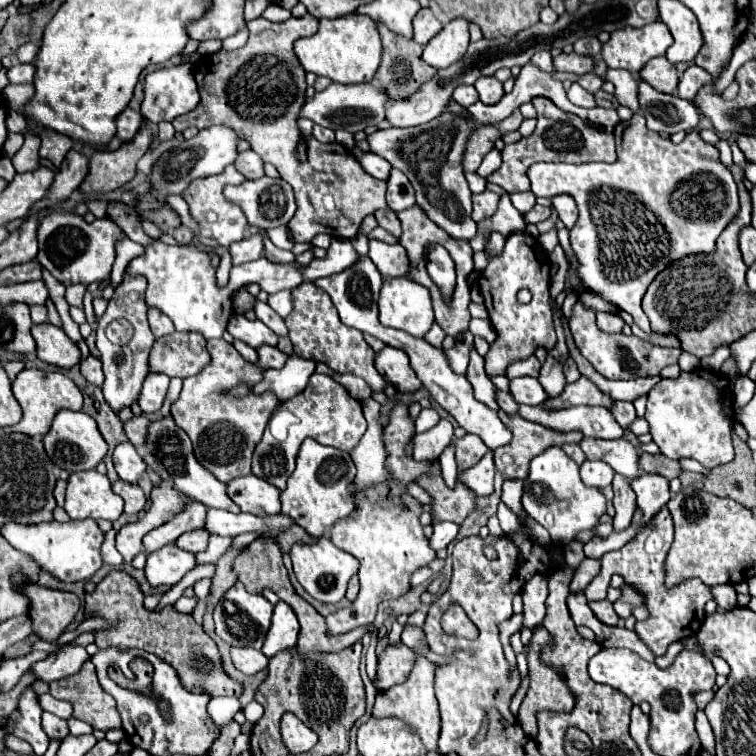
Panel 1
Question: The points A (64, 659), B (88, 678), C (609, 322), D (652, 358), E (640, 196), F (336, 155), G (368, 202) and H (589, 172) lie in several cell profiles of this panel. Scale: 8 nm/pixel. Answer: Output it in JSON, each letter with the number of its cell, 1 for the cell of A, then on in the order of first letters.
{"A":1,"B":2,"C":3,"D":4,"E":5,"F":6,"G":6,"H":5}

